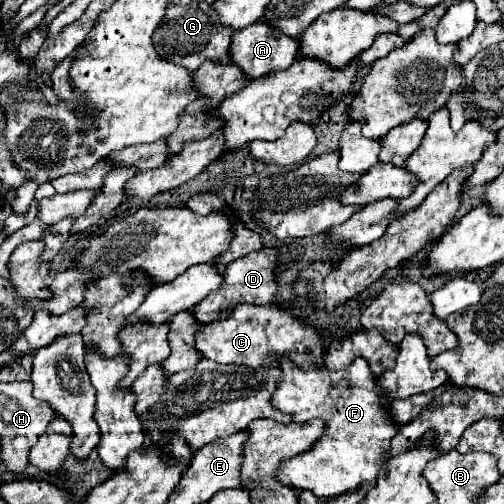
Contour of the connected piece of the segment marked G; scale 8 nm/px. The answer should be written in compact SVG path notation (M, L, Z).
M188 3L188 5L170 5L166 17L154 31L154 47L156 51L174 63L180 63L186 69L196 71L204 61L230 63L230 41L232 29L226 29L218 21L218 13L214 13L210 3Z

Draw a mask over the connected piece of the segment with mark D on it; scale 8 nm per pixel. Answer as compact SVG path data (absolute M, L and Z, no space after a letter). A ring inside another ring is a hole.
M270 247L266 251L250 253L246 257L240 257L236 261L232 261L224 271L224 285L220 289L216 289L214 293L210 293L210 297L206 297L206 301L200 301L194 307L196 319L200 323L216 321L218 315L212 315L212 313L230 311L240 303L254 303L254 305L272 305L272 303L276 303L278 301L278 281L274 279L274 275L276 275L278 257L280 257L280 253Z

